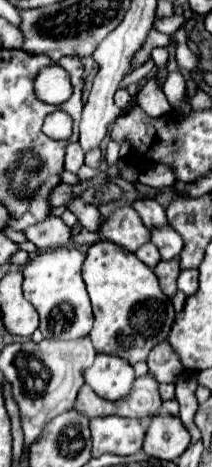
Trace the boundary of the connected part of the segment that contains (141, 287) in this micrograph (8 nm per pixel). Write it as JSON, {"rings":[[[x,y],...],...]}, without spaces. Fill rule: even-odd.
{"rings":[[[109,240],[91,244],[83,262],[83,280],[93,304],[95,322],[89,338],[97,352],[121,356],[135,364],[145,360],[151,348],[169,336],[175,320],[173,304],[161,292],[153,270],[143,266],[133,252],[127,252]]]}

